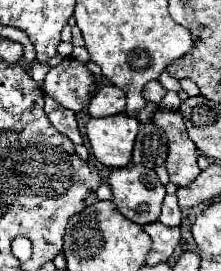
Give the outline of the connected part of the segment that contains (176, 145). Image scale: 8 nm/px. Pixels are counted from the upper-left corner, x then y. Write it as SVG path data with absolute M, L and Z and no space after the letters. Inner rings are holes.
M159 109L153 115L153 123L163 127L167 137L169 137L169 155L165 161L165 167L169 171L169 179L175 185L189 185L193 179L201 173L197 167L197 147L195 143L187 137L183 119L179 111L163 111Z

